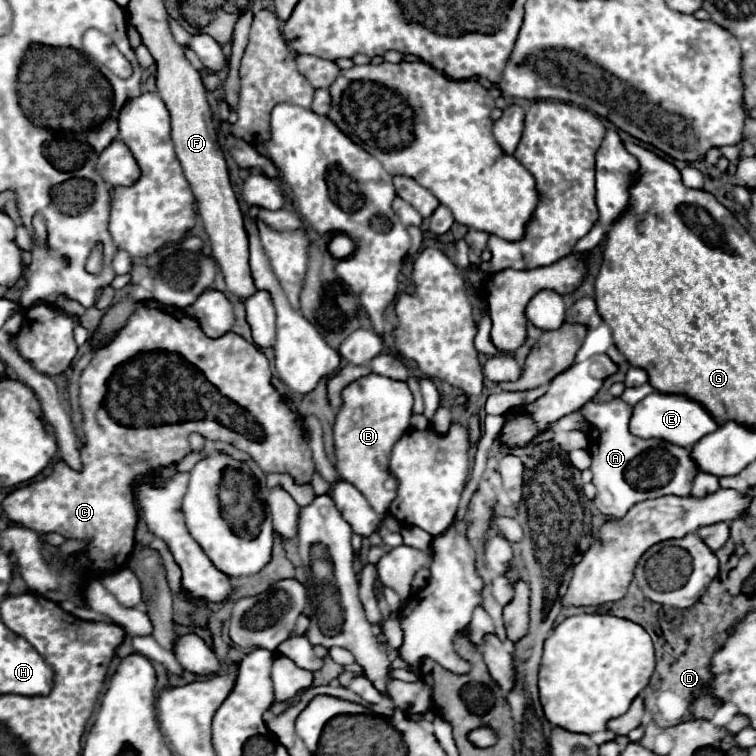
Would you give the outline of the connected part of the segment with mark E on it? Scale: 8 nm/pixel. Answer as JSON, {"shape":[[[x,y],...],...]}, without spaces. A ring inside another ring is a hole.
{"shape":[[[651,392],[649,396],[645,396],[643,400],[639,400],[633,406],[629,430],[631,430],[631,434],[635,434],[639,438],[659,438],[659,440],[667,440],[669,444],[679,444],[683,448],[691,448],[703,436],[707,436],[709,432],[715,432],[717,424],[713,422],[711,414],[701,404],[697,404],[685,396]]]}

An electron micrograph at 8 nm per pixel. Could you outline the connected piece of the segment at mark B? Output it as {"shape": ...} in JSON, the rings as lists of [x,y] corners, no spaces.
{"shape":[[[371,372],[343,388],[343,408],[339,408],[333,426],[337,470],[345,482],[353,484],[367,498],[377,514],[385,514],[395,498],[395,492],[389,492],[383,484],[391,478],[391,448],[403,434],[407,434],[411,414],[413,396],[405,382]]]}

